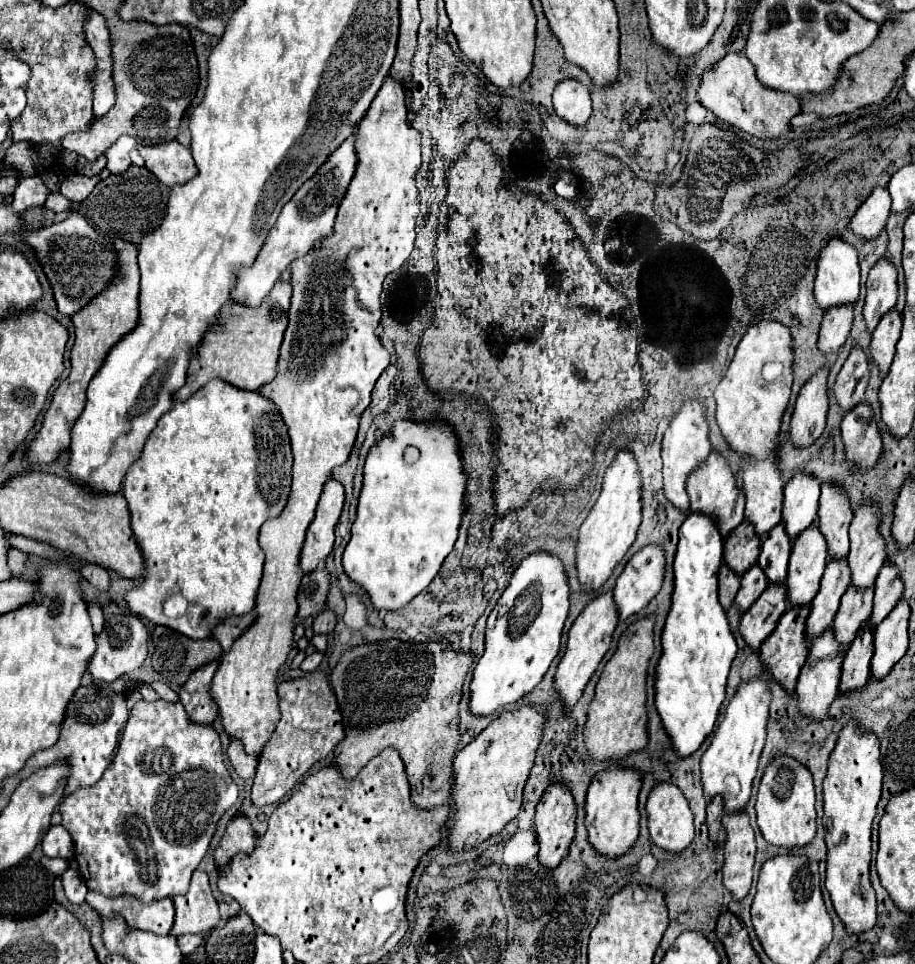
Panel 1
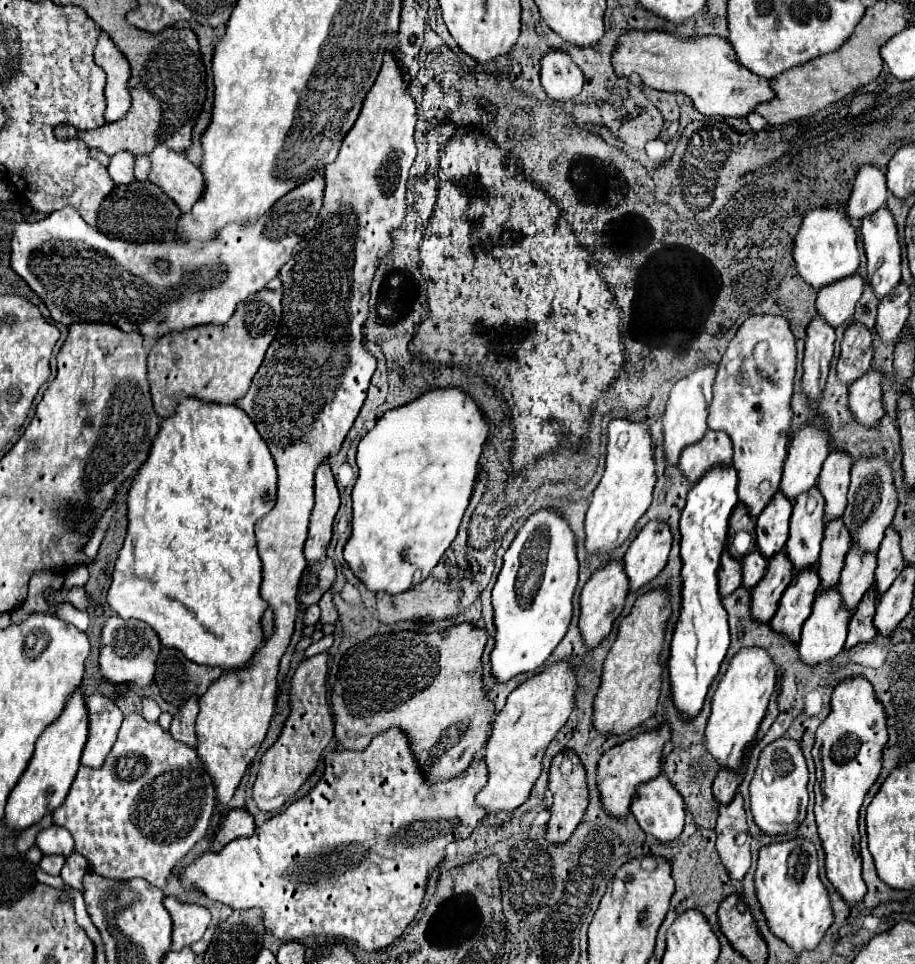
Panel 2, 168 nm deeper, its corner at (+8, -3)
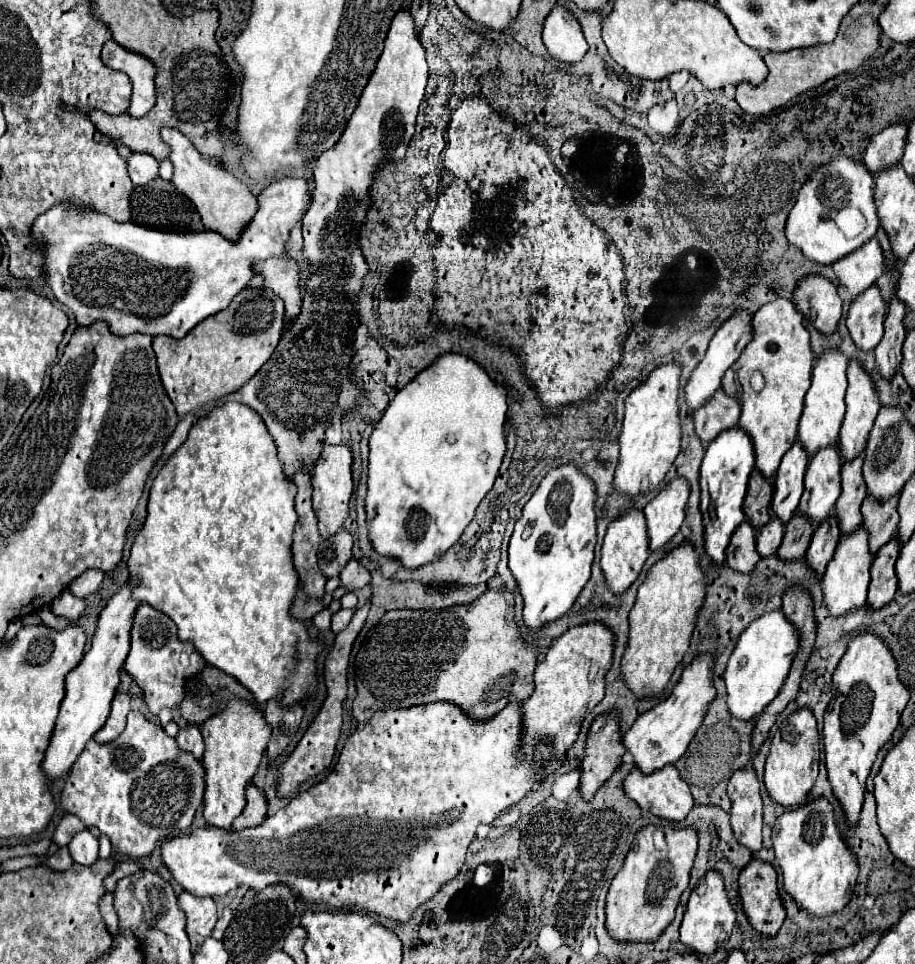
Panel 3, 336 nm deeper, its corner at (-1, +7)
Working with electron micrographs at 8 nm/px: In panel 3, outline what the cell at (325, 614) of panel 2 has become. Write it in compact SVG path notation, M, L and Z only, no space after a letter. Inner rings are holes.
M352 558L340 572L340 578L342 578L342 586L348 590L348 592L356 592L360 590L362 586L366 586L370 582L370 570L364 568L356 558Z

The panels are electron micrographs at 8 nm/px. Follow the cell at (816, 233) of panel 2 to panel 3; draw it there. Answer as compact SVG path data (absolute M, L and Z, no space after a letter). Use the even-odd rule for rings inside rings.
M838 154L830 162L818 166L804 182L794 208L786 218L784 232L788 242L798 246L810 260L818 264L834 264L868 242L876 234L878 226L874 176L866 170L862 158Z

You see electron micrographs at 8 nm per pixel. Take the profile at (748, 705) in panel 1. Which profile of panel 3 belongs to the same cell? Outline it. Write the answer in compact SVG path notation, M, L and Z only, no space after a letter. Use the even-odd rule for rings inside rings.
M774 608L762 614L740 634L740 640L728 660L728 668L724 674L728 688L728 708L734 718L752 720L778 696L798 654L798 648L800 632L786 618L782 608Z

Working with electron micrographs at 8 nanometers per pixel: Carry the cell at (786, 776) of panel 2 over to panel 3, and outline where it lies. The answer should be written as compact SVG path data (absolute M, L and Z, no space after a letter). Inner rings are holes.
M798 708L792 712L782 724L778 732L772 736L770 754L766 758L764 784L770 792L770 798L782 806L802 806L814 780L818 776L818 758L820 758L820 742L818 742L818 724L810 708Z

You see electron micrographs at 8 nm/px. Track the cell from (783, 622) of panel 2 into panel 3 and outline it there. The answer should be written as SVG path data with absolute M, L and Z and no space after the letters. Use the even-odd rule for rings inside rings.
M830 514L830 518L826 518L826 522L822 522L810 542L810 548L806 552L806 560L808 564L816 570L818 576L824 574L826 564L832 560L832 554L838 546L840 540L840 528L838 528L838 518L836 514Z

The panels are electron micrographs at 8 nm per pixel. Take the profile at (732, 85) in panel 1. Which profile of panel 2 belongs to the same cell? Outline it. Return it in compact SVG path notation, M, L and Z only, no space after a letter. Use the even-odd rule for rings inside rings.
M625 32L613 52L613 66L621 76L637 74L643 84L655 90L687 94L695 108L705 116L747 118L759 104L775 98L769 80L741 68L733 46L721 36L681 40L663 32Z

